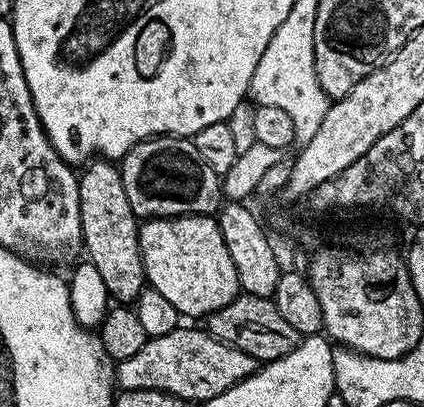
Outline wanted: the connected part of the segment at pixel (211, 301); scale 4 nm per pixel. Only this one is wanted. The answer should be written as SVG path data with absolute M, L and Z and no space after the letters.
M193 215L191 217L154 217L140 225L140 254L144 264L145 282L158 295L167 301L185 318L207 318L208 314L226 307L241 292L238 271L234 271L234 259L226 251L226 239L222 239L219 220L212 215Z

